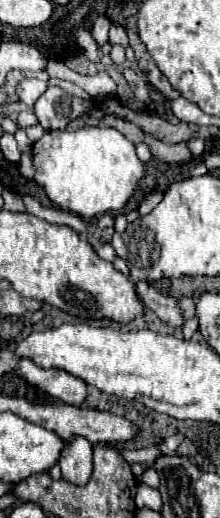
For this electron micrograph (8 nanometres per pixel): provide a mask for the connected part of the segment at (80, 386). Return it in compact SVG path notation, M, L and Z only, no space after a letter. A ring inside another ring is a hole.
M23 357L19 361L19 371L21 377L39 387L43 393L51 395L53 399L59 399L69 405L81 405L85 395L87 395L87 385L83 379L63 371L63 369L43 369L35 365L29 357Z

